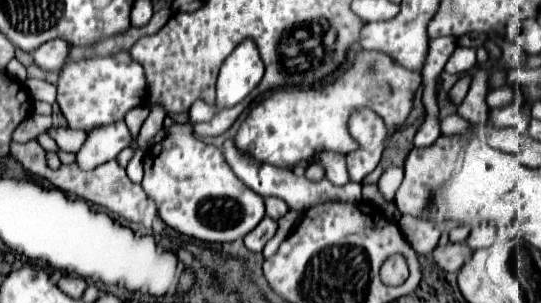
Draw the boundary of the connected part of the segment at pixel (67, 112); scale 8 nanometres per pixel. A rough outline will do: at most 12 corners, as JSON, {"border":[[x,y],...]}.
{"border":[[130,52],[68,60],[58,106],[68,128],[124,120],[148,98]]}

